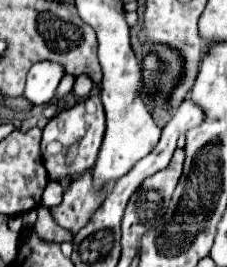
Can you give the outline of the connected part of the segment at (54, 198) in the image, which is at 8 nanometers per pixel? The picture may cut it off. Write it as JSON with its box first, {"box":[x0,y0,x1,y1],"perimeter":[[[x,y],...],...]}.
{"box":[43,181,63,207],"perimeter":[[[49,181],[49,185],[47,185],[47,187],[45,187],[45,191],[43,191],[43,205],[45,205],[45,207],[59,205],[59,203],[61,203],[61,195],[63,195],[61,185],[59,185],[59,183]]]}

